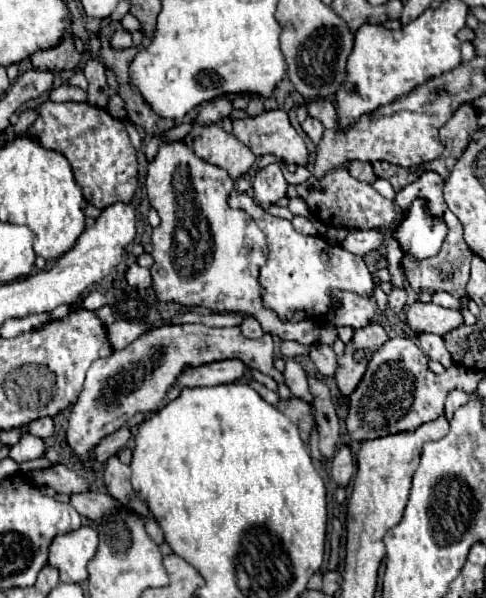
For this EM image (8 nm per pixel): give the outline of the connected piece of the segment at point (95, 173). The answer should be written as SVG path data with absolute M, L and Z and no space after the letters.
M45 101L37 107L39 119L29 133L41 141L43 147L63 153L75 173L77 185L83 189L87 203L105 209L113 203L129 203L137 189L137 155L129 141L125 125L111 117L107 109L91 103L53 103Z

